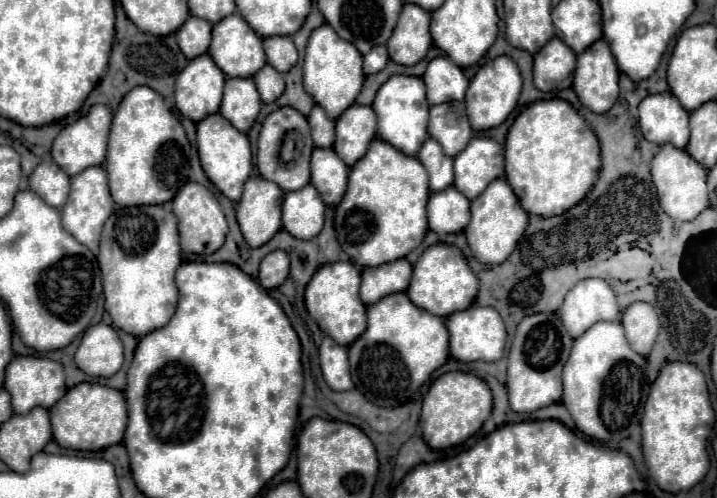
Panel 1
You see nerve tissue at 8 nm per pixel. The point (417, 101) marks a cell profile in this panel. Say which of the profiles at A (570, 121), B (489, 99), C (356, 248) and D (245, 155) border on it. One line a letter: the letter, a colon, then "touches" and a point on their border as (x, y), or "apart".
A: apart
B: apart
C: touches (395, 147)
D: apart

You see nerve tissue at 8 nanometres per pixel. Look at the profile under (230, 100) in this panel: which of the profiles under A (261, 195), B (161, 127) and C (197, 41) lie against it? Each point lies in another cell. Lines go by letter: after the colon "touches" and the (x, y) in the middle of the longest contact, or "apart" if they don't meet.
A: apart
B: apart
C: apart

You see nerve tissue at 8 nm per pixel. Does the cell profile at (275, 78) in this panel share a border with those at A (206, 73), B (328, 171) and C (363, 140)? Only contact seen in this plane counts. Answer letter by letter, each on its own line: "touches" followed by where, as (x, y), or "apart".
A: apart
B: apart
C: apart

